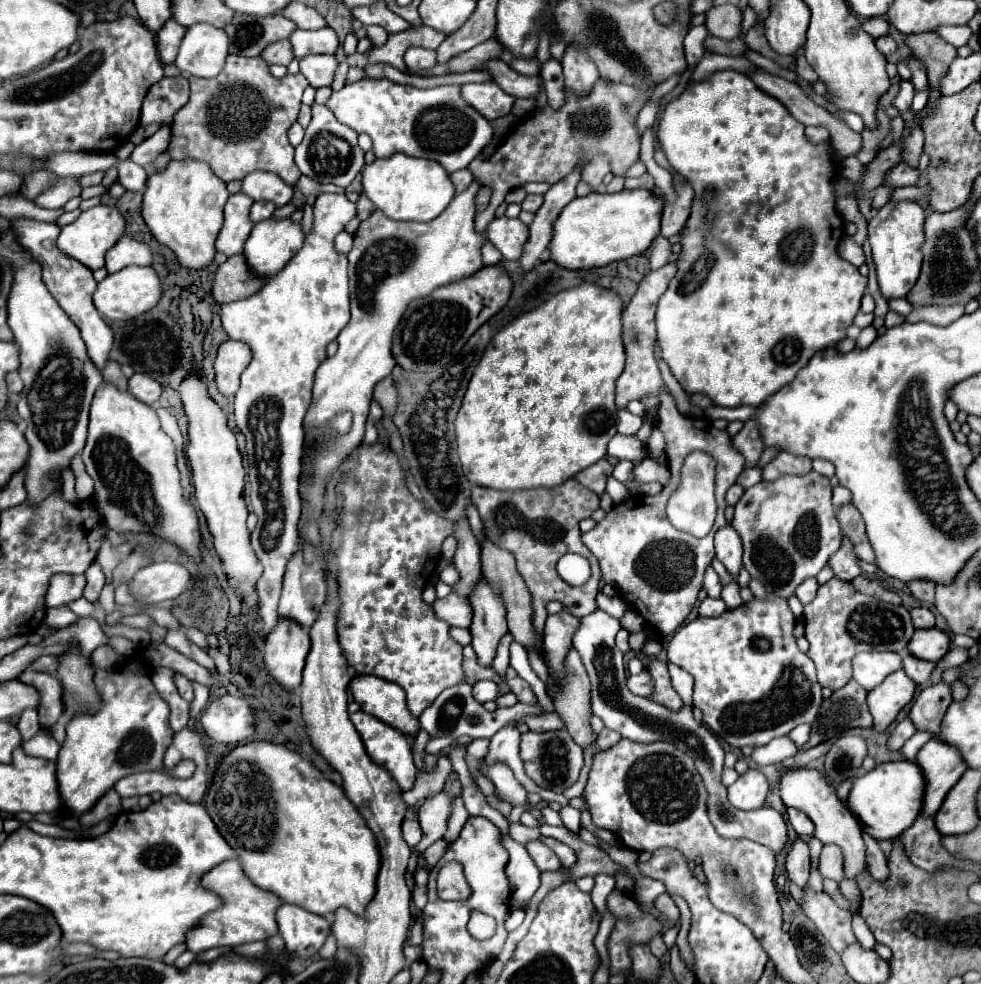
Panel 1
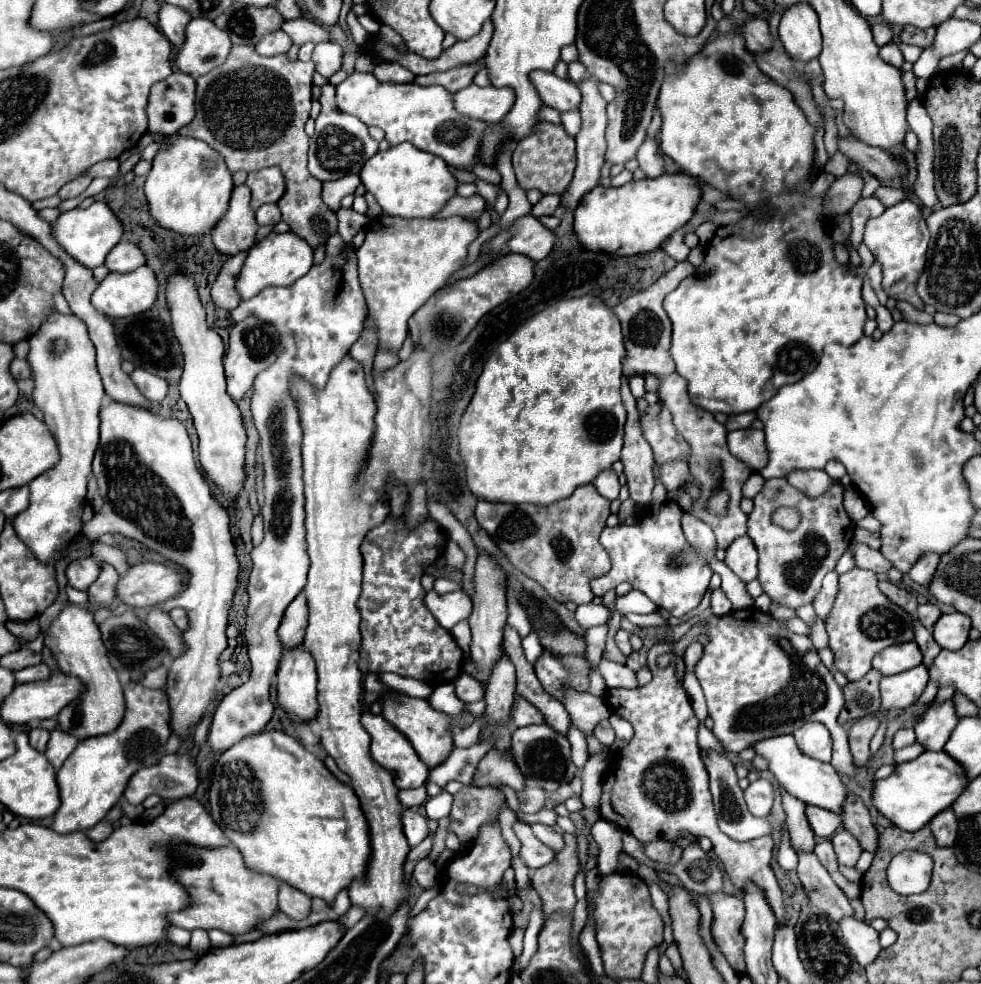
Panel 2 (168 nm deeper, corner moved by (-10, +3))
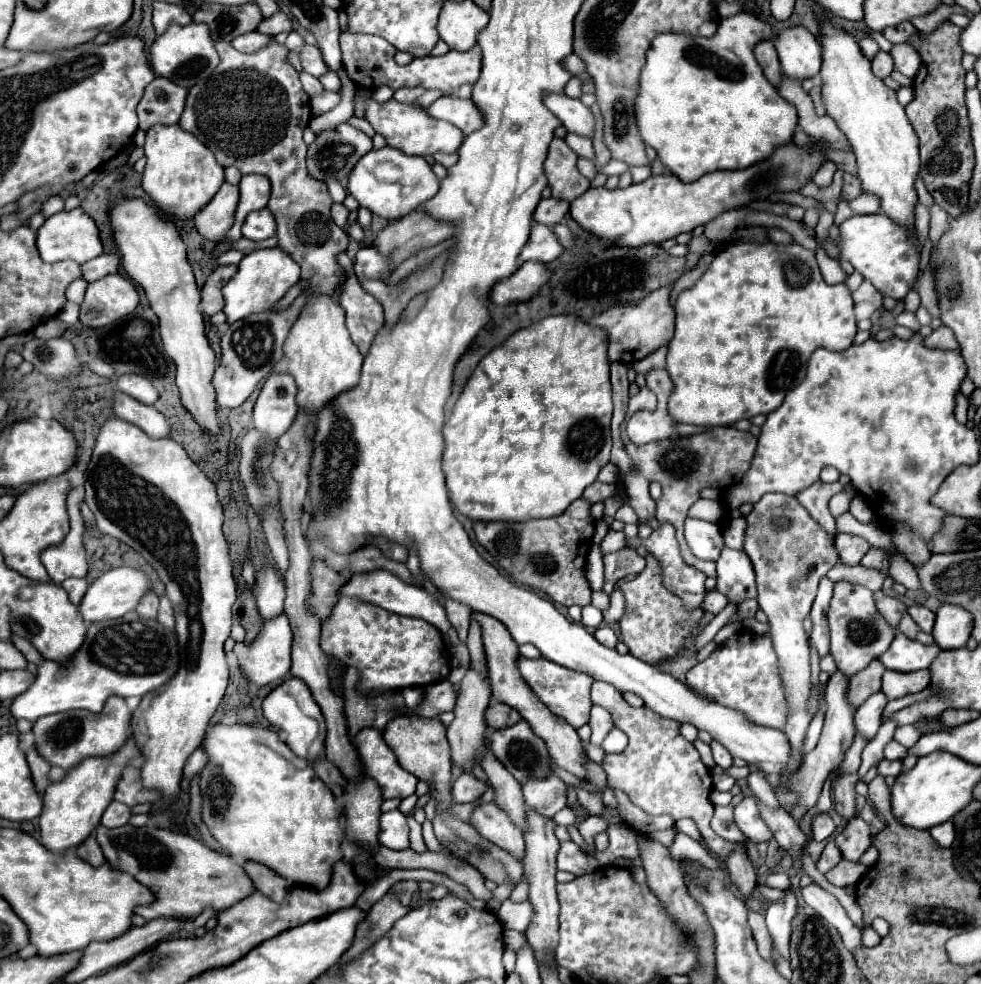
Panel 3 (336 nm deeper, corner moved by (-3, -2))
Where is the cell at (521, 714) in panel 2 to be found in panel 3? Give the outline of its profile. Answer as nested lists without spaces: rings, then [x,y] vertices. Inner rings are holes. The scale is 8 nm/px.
[[[499,701],[489,703],[489,707],[485,709],[485,721],[491,729],[505,729],[509,725],[515,725],[519,721],[519,713],[515,713],[515,709],[511,709],[509,705],[501,705]]]

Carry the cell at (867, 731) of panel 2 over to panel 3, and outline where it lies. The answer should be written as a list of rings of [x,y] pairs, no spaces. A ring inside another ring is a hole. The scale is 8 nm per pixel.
[[[877,691],[877,693],[873,693],[873,695],[857,709],[857,713],[855,713],[857,733],[865,735],[867,739],[873,739],[873,737],[875,737],[875,733],[877,733],[877,729],[879,729],[879,725],[881,725],[881,713],[883,713],[887,701],[889,701],[889,699],[885,697],[885,693]]]

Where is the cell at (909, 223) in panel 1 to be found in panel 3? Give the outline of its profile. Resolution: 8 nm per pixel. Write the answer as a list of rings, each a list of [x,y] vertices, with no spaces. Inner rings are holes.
[[[883,213],[873,215],[853,215],[839,225],[839,259],[849,261],[863,279],[871,281],[877,291],[893,299],[905,299],[907,291],[913,287],[919,273],[919,251],[917,239],[909,239],[905,229],[895,221],[887,219]]]

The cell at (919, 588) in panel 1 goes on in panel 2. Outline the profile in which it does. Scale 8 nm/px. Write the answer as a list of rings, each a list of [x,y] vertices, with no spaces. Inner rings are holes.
[[[930,552],[930,556],[922,556],[922,560],[918,560],[918,564],[914,564],[914,568],[908,572],[910,578],[922,586],[930,586],[934,574],[936,574],[936,568],[938,568],[938,562],[940,562],[940,556],[934,556]]]

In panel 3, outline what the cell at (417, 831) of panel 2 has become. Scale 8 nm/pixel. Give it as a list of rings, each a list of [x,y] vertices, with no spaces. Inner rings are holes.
[[[401,811],[383,813],[379,819],[379,843],[389,849],[409,849],[407,817]]]

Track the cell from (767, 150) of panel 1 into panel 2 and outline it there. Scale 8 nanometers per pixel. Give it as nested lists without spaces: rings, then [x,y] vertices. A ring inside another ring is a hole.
[[[736,28],[736,30],[732,30],[730,34],[726,34],[726,36],[718,36],[716,40],[712,40],[712,42],[708,42],[698,54],[694,54],[690,60],[688,60],[688,64],[684,66],[684,70],[676,70],[672,64],[668,64],[666,66],[666,74],[668,74],[668,78],[664,80],[664,84],[662,84],[662,88],[660,88],[660,96],[658,96],[658,108],[660,108],[660,112],[662,112],[662,128],[660,128],[660,148],[662,148],[662,152],[666,154],[666,156],[670,156],[686,174],[690,174],[690,176],[694,176],[694,178],[700,178],[704,184],[708,184],[708,186],[712,186],[712,188],[716,188],[716,190],[720,190],[722,194],[728,194],[730,198],[734,198],[734,200],[738,200],[738,202],[742,202],[742,204],[746,204],[746,212],[744,212],[744,218],[740,220],[740,222],[736,222],[734,226],[728,226],[728,228],[734,228],[734,238],[742,238],[742,260],[730,260],[724,252],[720,252],[716,246],[710,246],[708,250],[706,250],[706,256],[704,256],[704,264],[700,264],[696,270],[694,270],[694,274],[690,274],[686,280],[682,280],[680,282],[680,286],[674,290],[674,292],[670,292],[668,296],[666,296],[666,300],[664,300],[664,308],[666,308],[666,312],[668,312],[668,318],[672,320],[672,358],[674,358],[674,362],[676,362],[676,372],[682,376],[682,378],[686,378],[686,382],[688,382],[688,392],[690,392],[690,398],[692,398],[692,402],[696,404],[696,406],[700,406],[700,408],[706,408],[708,412],[724,412],[724,414],[740,414],[740,412],[750,412],[750,410],[756,410],[762,402],[766,402],[766,400],[770,400],[776,392],[778,392],[778,388],[782,388],[782,386],[786,386],[786,384],[794,384],[794,382],[798,382],[798,380],[802,380],[802,376],[806,376],[808,372],[812,372],[814,368],[816,368],[816,364],[818,364],[818,360],[820,360],[820,356],[822,356],[822,348],[828,344],[828,342],[840,342],[840,344],[844,344],[844,346],[850,346],[850,344],[854,344],[858,338],[862,338],[862,334],[864,334],[864,322],[866,322],[866,310],[864,310],[864,300],[862,300],[862,296],[860,296],[860,290],[862,290],[862,276],[858,276],[858,274],[854,274],[852,270],[850,270],[850,266],[848,264],[838,264],[836,262],[836,258],[834,258],[834,240],[832,240],[832,234],[830,234],[830,226],[832,226],[832,220],[828,220],[826,216],[824,216],[824,194],[822,196],[808,196],[808,190],[812,188],[812,184],[814,184],[814,158],[816,158],[816,146],[814,146],[814,134],[810,136],[810,132],[816,132],[816,128],[806,120],[806,116],[804,116],[804,112],[802,112],[802,108],[798,108],[798,104],[794,102],[794,96],[786,90],[786,88],[782,88],[782,86],[778,86],[778,84],[774,84],[766,74],[762,74],[762,70],[754,64],[754,58],[752,58],[752,54],[746,50],[746,46],[744,46],[744,40],[742,40],[742,34],[740,34],[740,28]]]

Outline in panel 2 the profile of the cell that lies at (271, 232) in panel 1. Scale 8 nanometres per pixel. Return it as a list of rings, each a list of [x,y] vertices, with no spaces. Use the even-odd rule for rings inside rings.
[[[294,232],[268,234],[266,238],[256,242],[248,250],[248,258],[246,258],[244,268],[238,276],[238,292],[240,292],[242,300],[256,296],[266,286],[290,286],[290,284],[294,284],[302,274],[306,274],[310,270],[312,254],[314,254],[312,246],[304,238],[296,236]]]

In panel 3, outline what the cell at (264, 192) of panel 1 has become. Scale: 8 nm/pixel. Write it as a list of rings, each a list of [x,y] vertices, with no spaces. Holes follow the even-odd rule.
[[[243,175],[241,183],[239,183],[239,205],[235,211],[235,223],[233,229],[229,229],[229,233],[225,235],[225,241],[229,241],[231,245],[235,241],[239,241],[241,235],[241,225],[247,217],[247,213],[251,213],[253,209],[263,209],[269,201],[269,191],[271,191],[271,183],[265,175]]]

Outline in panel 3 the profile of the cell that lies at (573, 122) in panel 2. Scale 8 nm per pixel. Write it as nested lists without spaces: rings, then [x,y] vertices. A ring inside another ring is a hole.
[[[569,133],[565,137],[567,145],[579,155],[579,157],[585,157],[585,159],[595,159],[595,151],[593,151],[593,145],[591,145],[591,139],[589,137],[579,137],[575,133]]]

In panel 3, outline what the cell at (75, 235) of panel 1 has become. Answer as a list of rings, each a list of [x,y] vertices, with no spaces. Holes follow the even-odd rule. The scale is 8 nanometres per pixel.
[[[71,209],[71,211],[59,211],[51,215],[37,231],[37,249],[41,253],[41,259],[47,263],[57,263],[57,261],[77,261],[79,265],[95,259],[97,255],[103,253],[103,245],[99,239],[99,229],[95,221],[81,209]]]

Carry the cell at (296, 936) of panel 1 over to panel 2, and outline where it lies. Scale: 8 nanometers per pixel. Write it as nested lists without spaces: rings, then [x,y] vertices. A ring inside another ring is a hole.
[[[284,882],[280,884],[278,902],[280,912],[284,912],[292,920],[306,920],[310,916],[310,898]]]

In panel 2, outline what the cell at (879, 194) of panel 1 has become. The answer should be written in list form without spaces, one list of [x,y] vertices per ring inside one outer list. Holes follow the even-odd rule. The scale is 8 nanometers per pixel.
[[[862,198],[852,210],[850,210],[850,218],[852,218],[852,234],[850,234],[850,242],[854,248],[858,248],[858,244],[862,242],[862,234],[864,234],[864,226],[870,218],[880,216],[886,210],[886,206],[878,200],[878,198]]]

